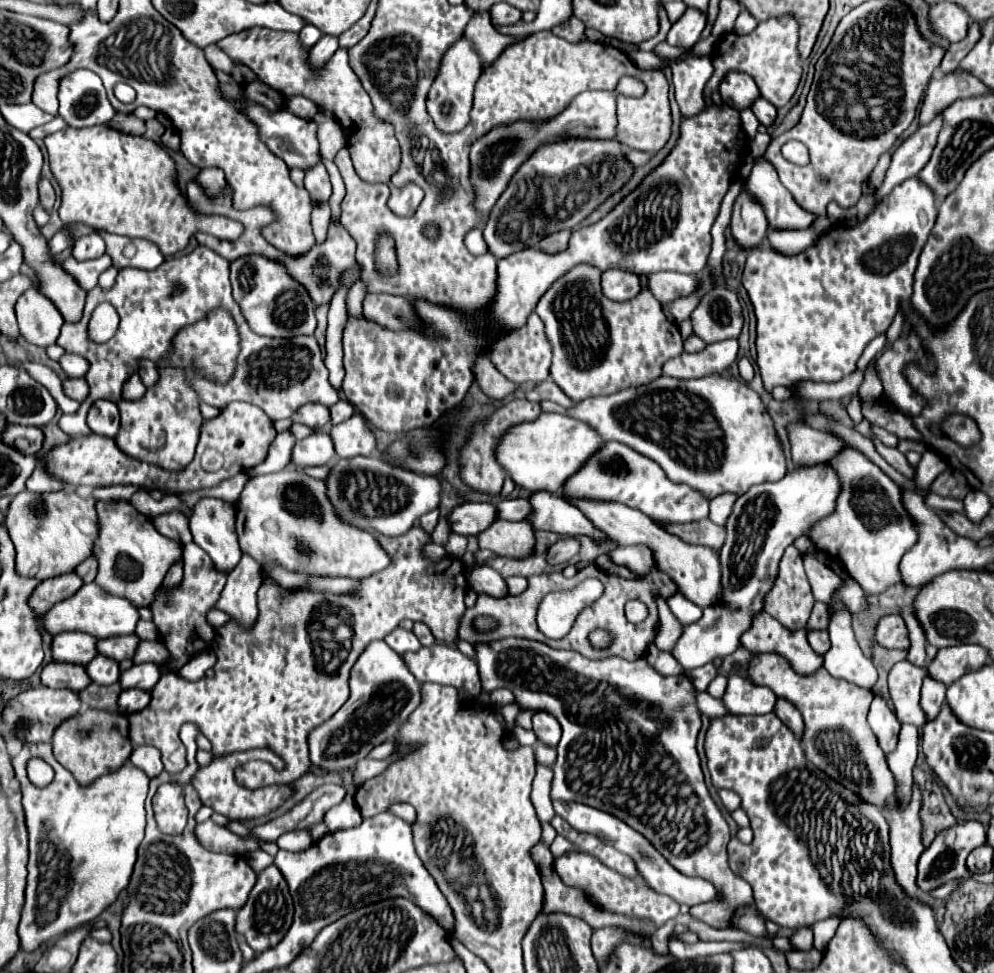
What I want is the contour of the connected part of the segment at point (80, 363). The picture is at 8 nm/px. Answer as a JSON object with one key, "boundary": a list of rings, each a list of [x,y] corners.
{"boundary":[[[64,354],[60,358],[60,366],[62,370],[70,376],[70,378],[78,378],[78,376],[84,376],[86,370],[90,368],[90,364],[86,362],[86,358],[78,356],[78,354]]]}

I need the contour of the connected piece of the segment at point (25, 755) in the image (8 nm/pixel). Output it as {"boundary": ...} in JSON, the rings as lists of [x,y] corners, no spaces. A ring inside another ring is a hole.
{"boundary":[[[30,744],[24,746],[22,752],[12,758],[12,766],[16,770],[16,778],[22,784],[22,804],[26,810],[26,826],[30,834],[30,862],[28,862],[27,885],[25,889],[22,922],[18,926],[20,946],[24,952],[34,952],[46,940],[52,940],[64,932],[70,932],[94,918],[98,918],[128,886],[130,874],[136,862],[136,850],[144,838],[146,812],[144,800],[148,792],[148,776],[126,762],[122,770],[100,776],[88,786],[80,786],[72,774],[54,758],[50,744]],[[40,756],[56,770],[54,780],[46,788],[34,786],[26,776],[26,764],[30,758]]]}

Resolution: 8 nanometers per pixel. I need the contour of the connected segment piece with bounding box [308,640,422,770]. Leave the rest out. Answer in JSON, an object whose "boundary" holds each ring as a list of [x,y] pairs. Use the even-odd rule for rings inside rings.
{"boundary":[[[382,640],[366,646],[350,672],[350,698],[328,722],[308,734],[310,762],[326,770],[352,768],[358,760],[366,758],[374,746],[398,734],[402,722],[406,722],[422,700],[420,686],[402,656],[390,650]]]}

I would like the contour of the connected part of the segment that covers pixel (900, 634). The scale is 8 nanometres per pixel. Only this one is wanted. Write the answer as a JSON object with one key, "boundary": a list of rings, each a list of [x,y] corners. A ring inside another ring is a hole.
{"boundary":[[[882,616],[876,624],[874,630],[874,638],[880,646],[884,648],[908,648],[910,640],[908,640],[908,630],[906,624],[902,622],[902,616]],[[880,624],[880,630],[878,630]]]}

